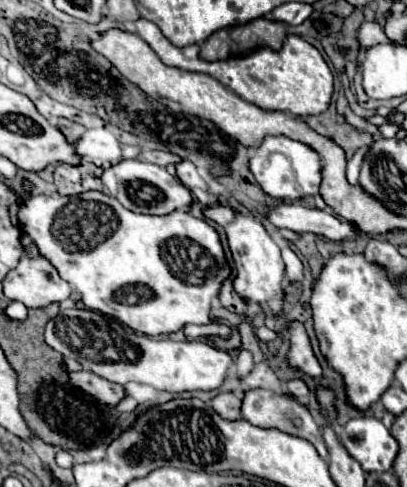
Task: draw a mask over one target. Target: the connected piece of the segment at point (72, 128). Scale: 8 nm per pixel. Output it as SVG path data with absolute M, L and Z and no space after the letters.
M58 119L58 125L56 127L64 133L66 141L70 141L70 143L74 143L84 133L84 127L82 125L78 125L74 121L68 121L68 119Z

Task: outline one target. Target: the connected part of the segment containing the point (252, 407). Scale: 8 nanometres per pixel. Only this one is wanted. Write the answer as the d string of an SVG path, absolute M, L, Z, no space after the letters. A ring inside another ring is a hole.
M248 389L244 393L244 399L242 399L242 417L246 421L250 421L252 425L272 427L272 429L284 431L288 435L306 439L306 441L310 441L318 449L318 453L320 453L320 457L324 461L330 461L330 453L326 449L326 443L324 443L320 425L314 421L312 413L304 405L300 405L294 397L290 397L290 395L278 395L278 393L270 391L270 389Z

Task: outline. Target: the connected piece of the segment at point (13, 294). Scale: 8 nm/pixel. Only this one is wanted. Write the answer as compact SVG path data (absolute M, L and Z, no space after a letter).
M22 257L4 281L4 295L10 301L20 301L26 307L46 307L70 297L70 285L58 277L56 269L42 259Z

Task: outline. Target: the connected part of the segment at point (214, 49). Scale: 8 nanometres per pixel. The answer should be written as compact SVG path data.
M258 17L254 21L248 21L246 25L232 25L232 27L218 29L216 33L212 33L204 41L204 45L200 45L200 57L206 61L226 59L226 57L240 55L240 53L250 51L250 49L260 47L260 45L268 45L270 49L280 49L284 37L286 37L286 25L282 25L282 21L270 21L268 17Z

